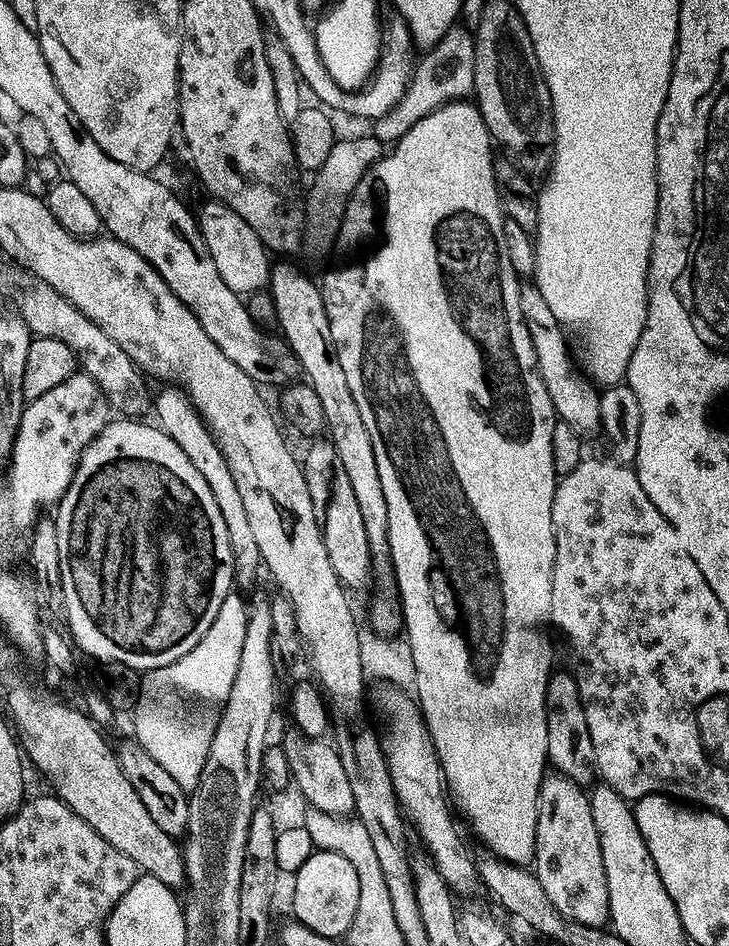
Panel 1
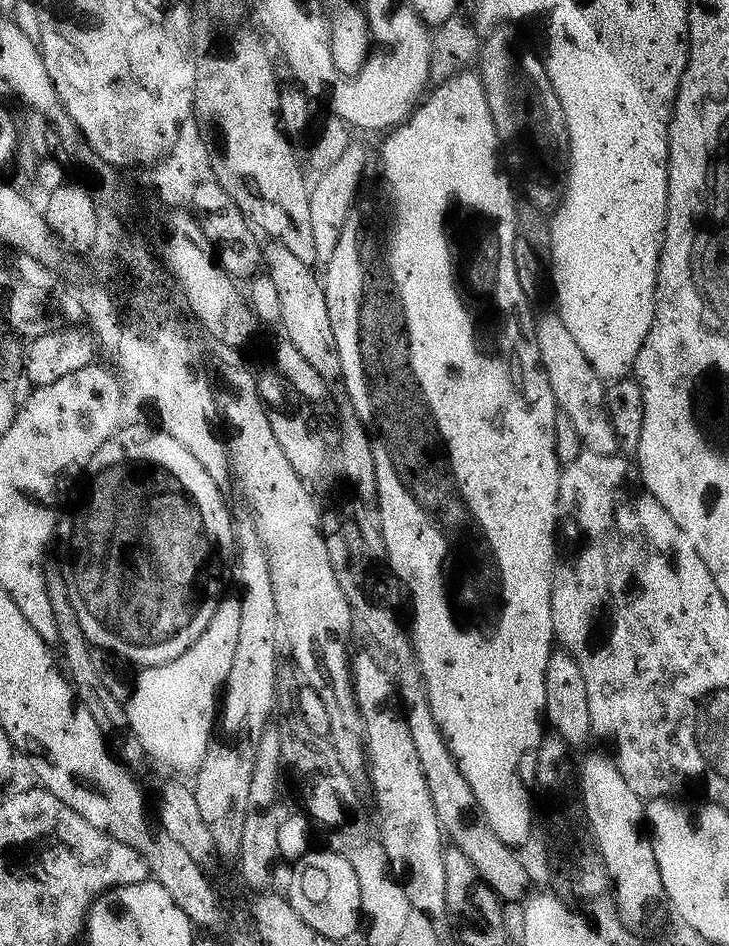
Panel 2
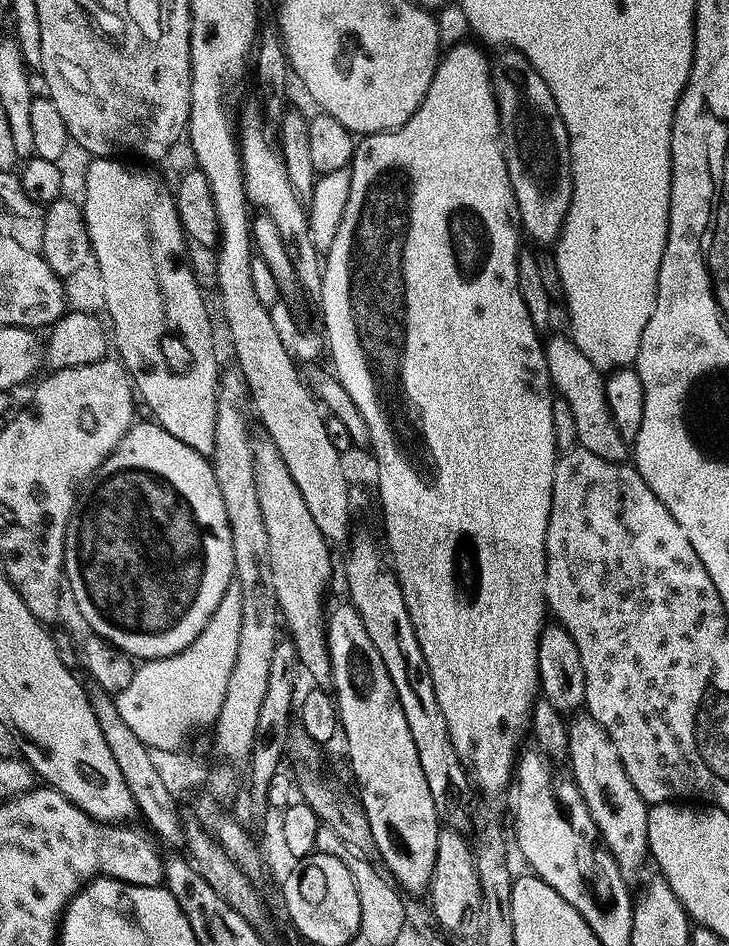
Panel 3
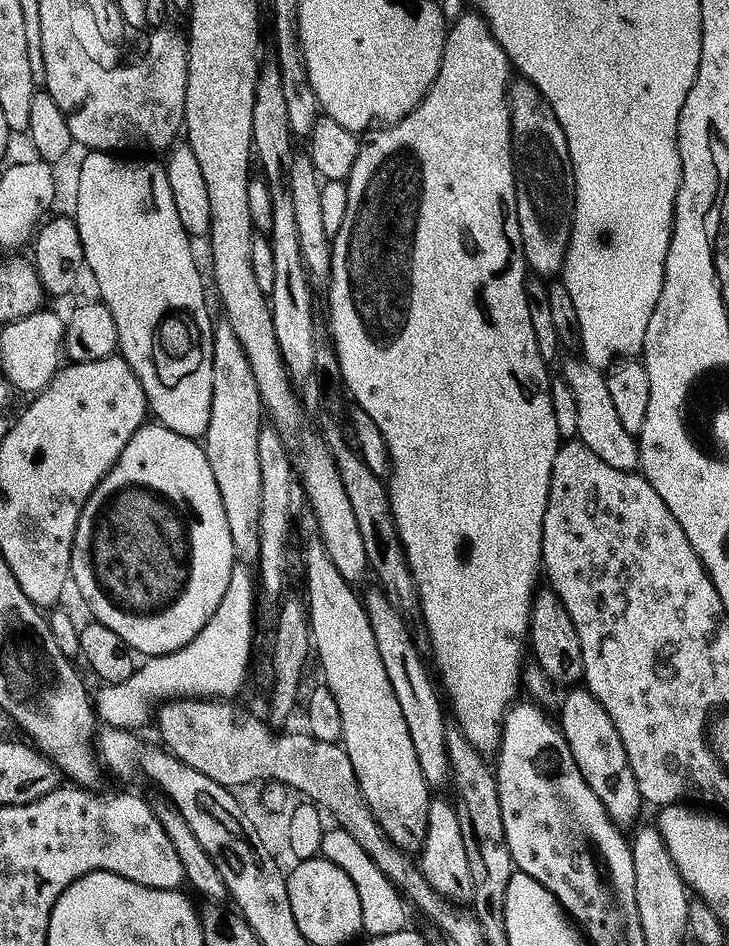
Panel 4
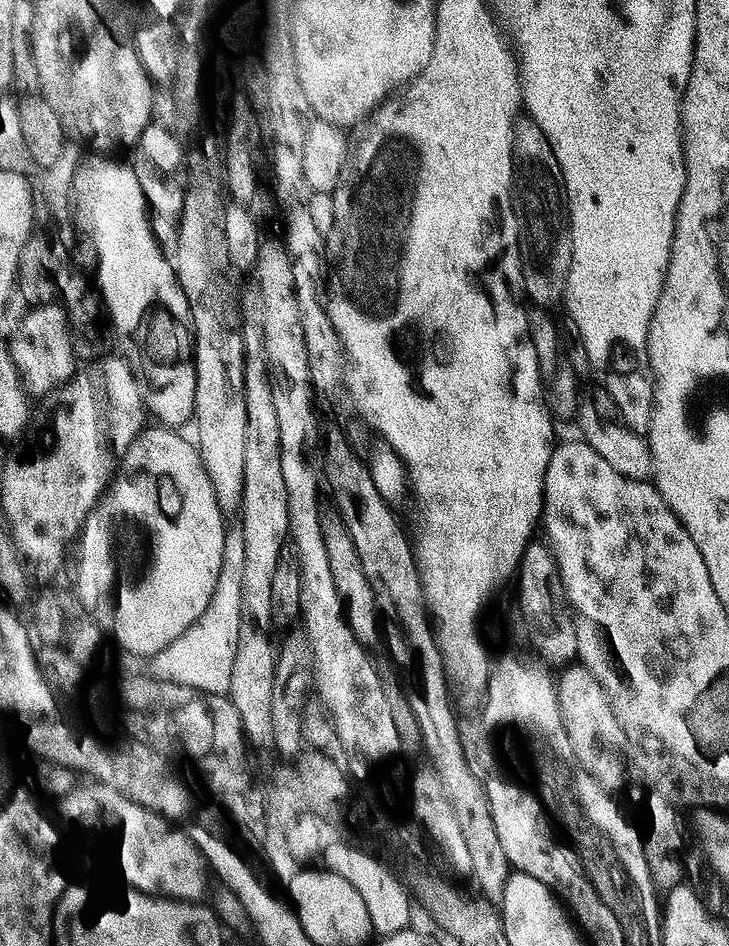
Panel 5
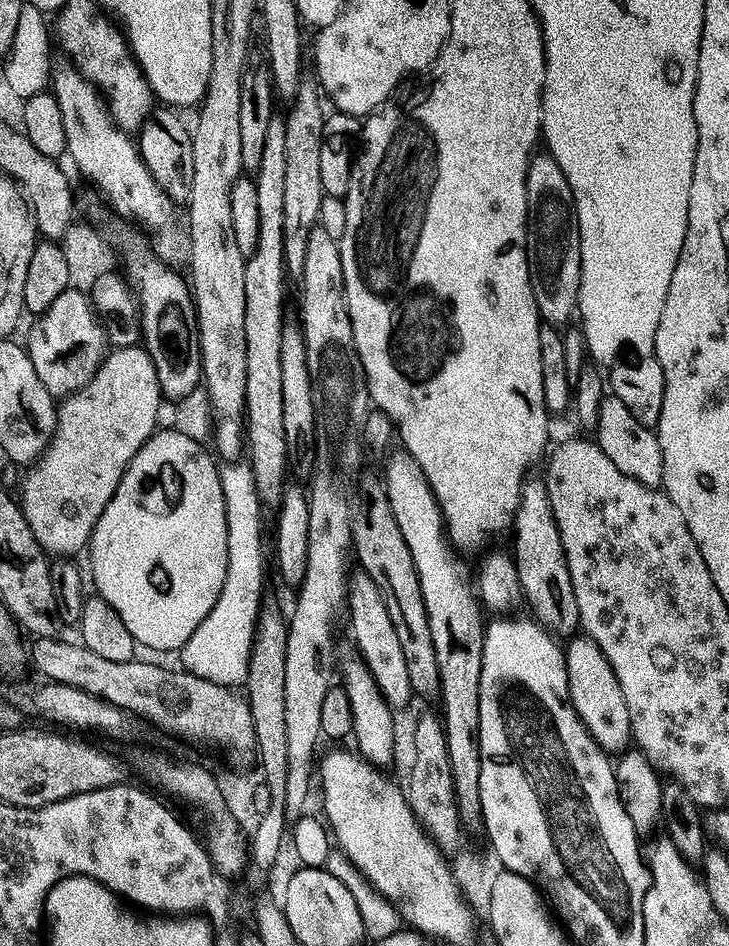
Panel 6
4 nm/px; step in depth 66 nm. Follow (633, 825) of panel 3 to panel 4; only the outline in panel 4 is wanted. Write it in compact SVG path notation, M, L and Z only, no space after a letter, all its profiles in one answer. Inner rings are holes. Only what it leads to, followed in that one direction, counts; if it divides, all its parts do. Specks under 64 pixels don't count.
M576 686L565 691L558 709L558 728L564 732L564 740L568 743L567 755L578 766L578 770L586 778L590 790L598 794L606 814L621 830L628 830L641 819L640 791L634 782L634 774L630 770L630 762L626 758L626 750L622 746L622 738L618 738L618 730L614 730L614 722L606 714L604 707L594 698L587 687Z

